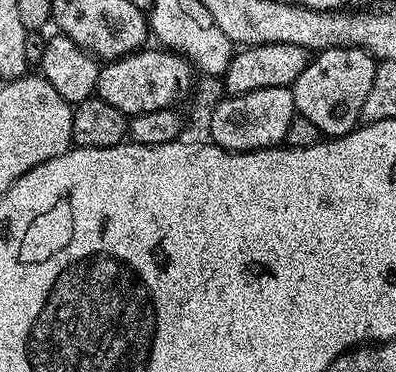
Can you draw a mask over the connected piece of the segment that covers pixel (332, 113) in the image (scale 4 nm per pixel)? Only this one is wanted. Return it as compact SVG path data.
M364 49L319 50L290 87L297 114L310 119L328 139L352 132L361 124L362 103L366 103L366 95L370 95L370 87L374 87L377 72L377 58Z

